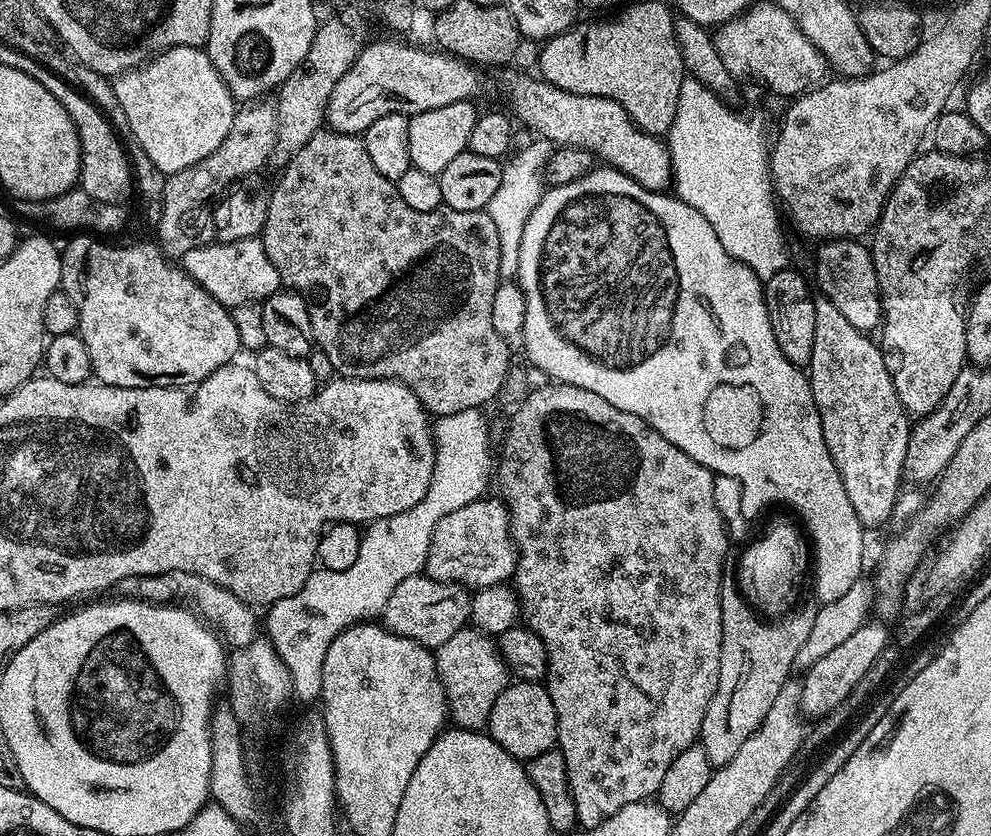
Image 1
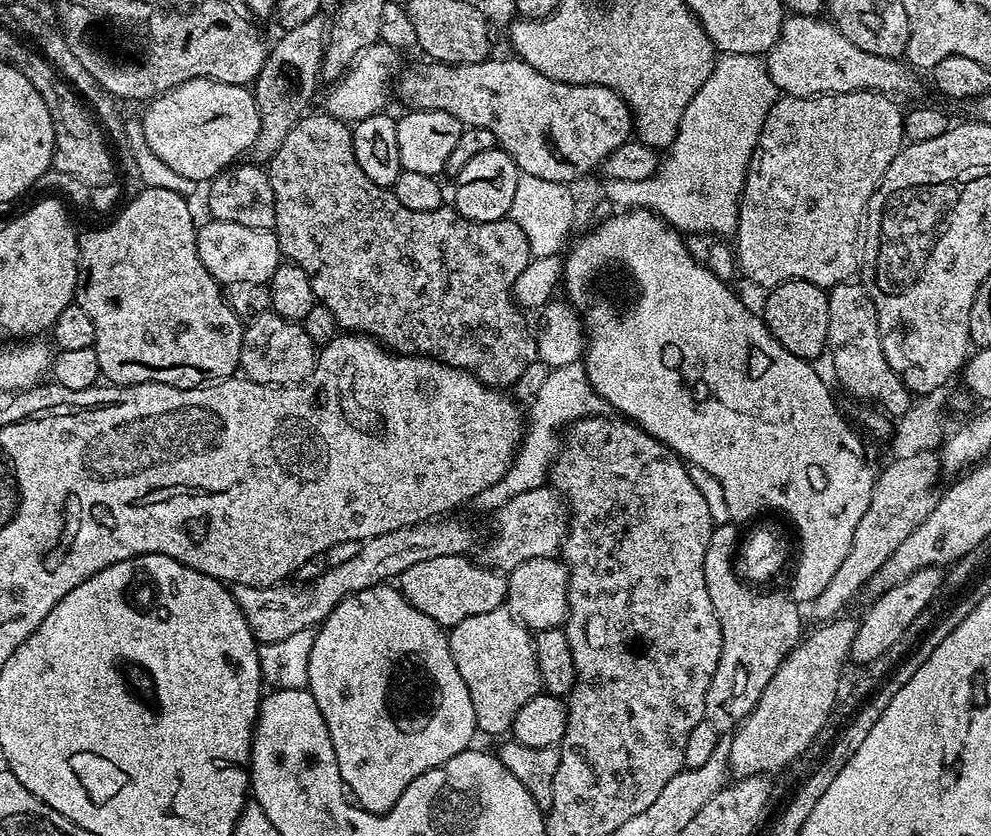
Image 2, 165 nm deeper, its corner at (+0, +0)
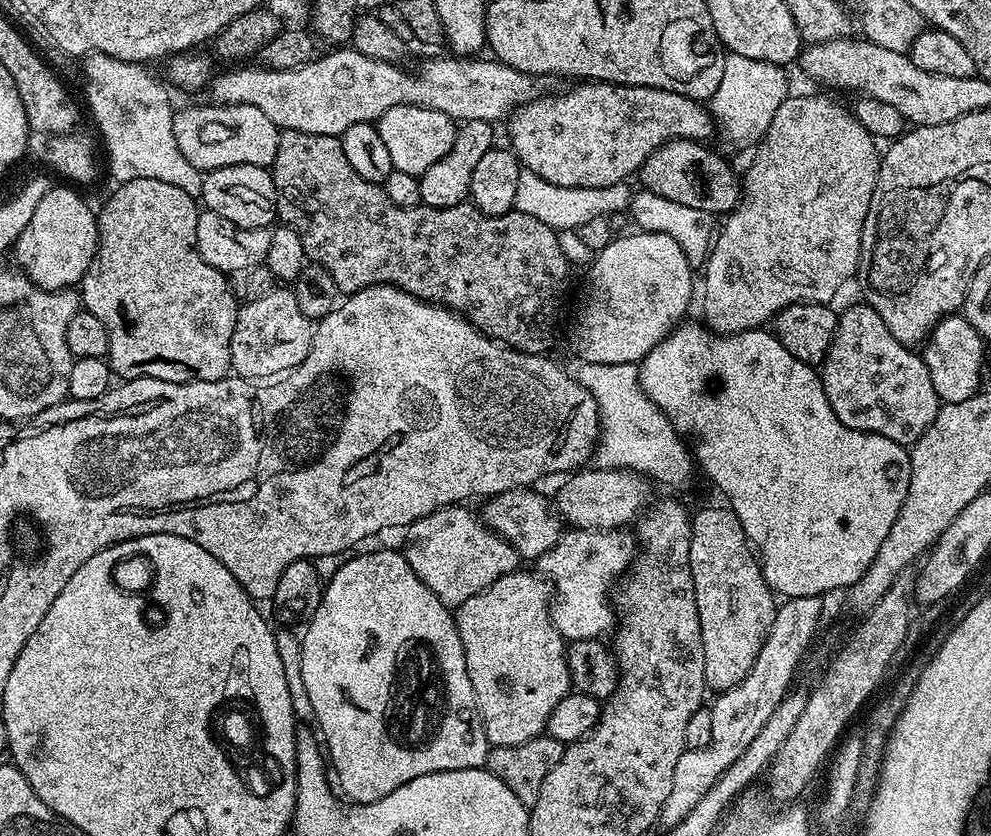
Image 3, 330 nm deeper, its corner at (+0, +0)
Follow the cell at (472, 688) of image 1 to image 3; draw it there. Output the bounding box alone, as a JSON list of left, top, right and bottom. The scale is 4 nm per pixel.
[454,571,572,748]

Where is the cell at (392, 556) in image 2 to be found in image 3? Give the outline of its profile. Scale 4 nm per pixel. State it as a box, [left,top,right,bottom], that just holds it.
[482,486,562,562]

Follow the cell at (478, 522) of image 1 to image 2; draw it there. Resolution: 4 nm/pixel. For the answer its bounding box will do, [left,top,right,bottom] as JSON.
[483,486,568,574]

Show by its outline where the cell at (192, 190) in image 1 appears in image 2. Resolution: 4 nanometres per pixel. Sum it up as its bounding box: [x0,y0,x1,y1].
[250,15,326,166]

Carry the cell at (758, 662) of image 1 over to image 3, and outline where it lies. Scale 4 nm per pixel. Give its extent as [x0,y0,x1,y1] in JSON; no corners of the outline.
[690,507,778,693]

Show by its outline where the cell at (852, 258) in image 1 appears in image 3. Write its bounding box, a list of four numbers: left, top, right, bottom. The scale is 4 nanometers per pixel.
[819,302,942,446]

